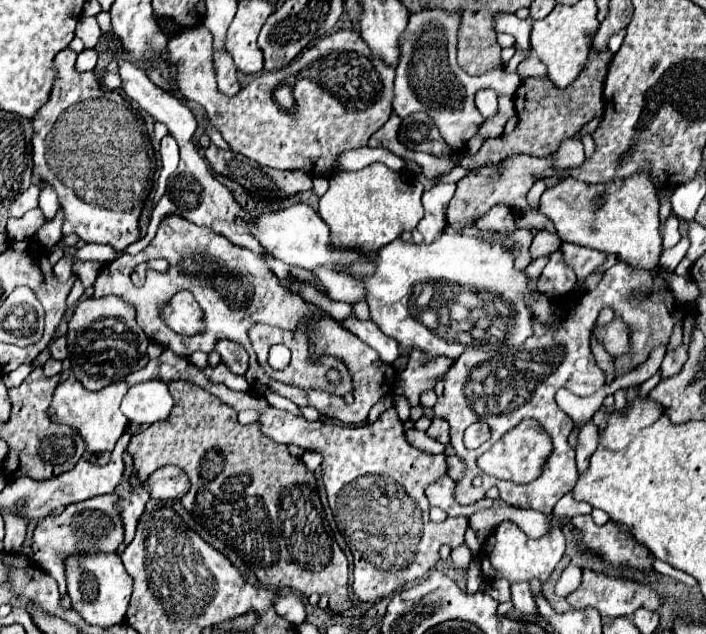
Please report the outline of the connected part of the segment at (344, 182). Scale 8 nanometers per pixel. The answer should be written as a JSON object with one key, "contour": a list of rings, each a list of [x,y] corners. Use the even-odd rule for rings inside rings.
{"contour":[[[373,163],[361,171],[341,171],[329,179],[329,189],[319,199],[319,215],[331,231],[331,245],[343,251],[361,251],[361,257],[345,273],[356,278],[373,274],[377,251],[395,241],[403,231],[413,231],[423,219],[423,183],[415,177],[413,171],[391,171],[383,163]]]}

